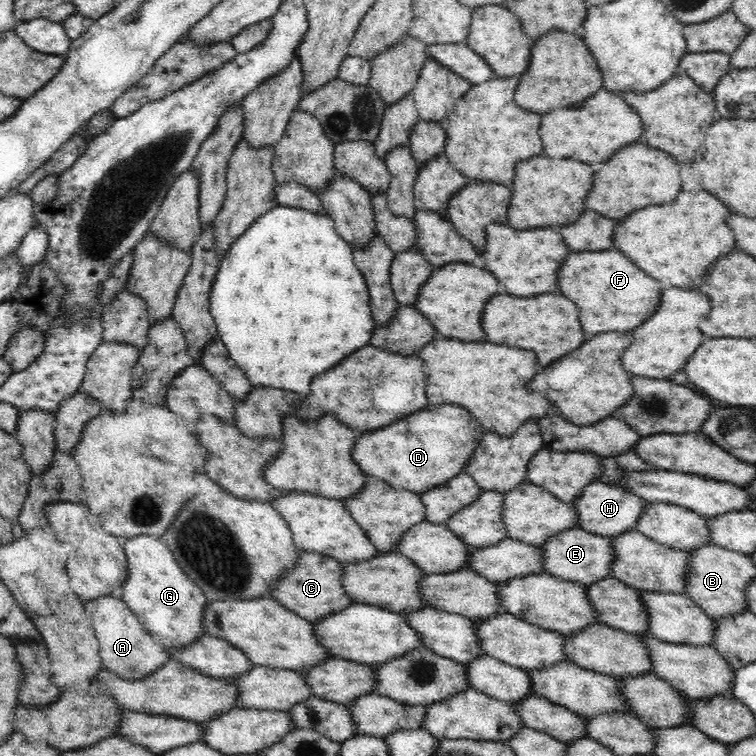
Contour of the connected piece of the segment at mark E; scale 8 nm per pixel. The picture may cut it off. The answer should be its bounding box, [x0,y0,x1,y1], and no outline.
[541,527,614,586]

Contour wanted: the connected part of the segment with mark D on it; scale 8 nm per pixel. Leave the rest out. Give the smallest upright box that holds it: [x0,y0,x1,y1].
[351,404,484,494]

